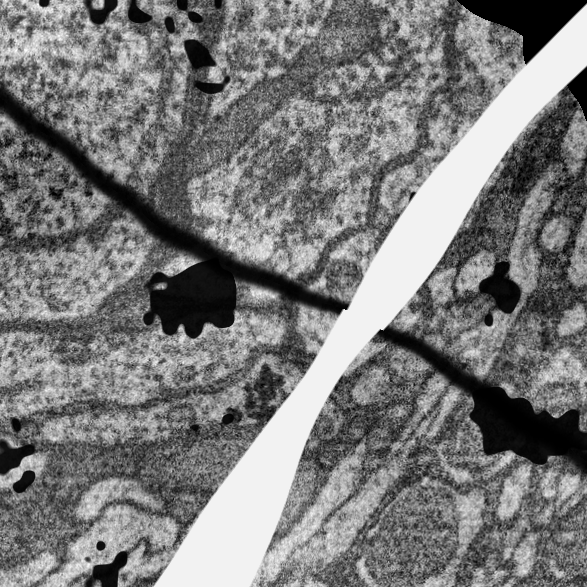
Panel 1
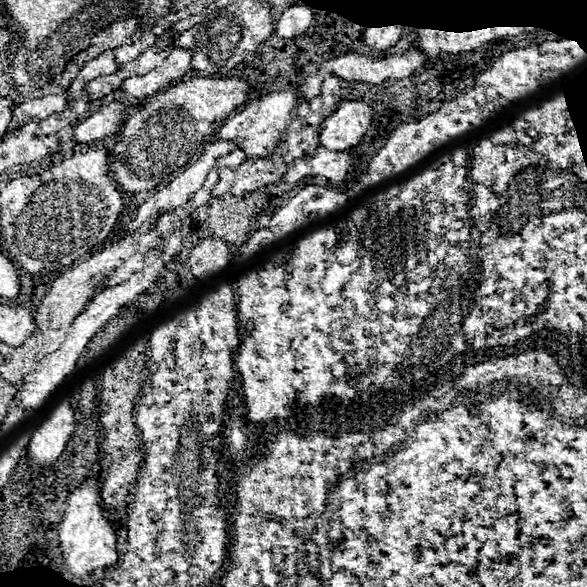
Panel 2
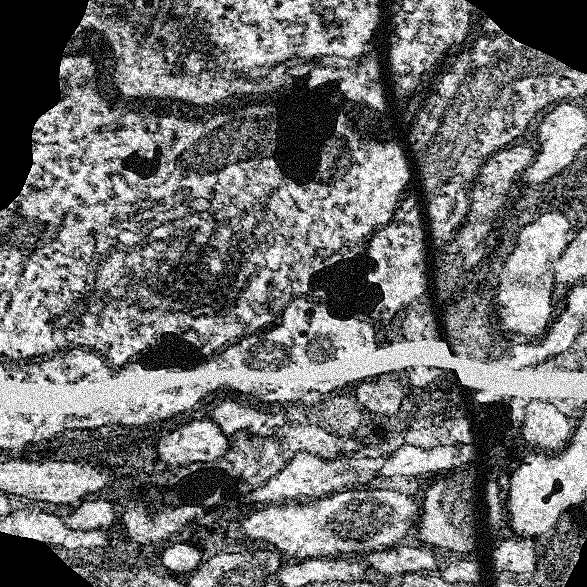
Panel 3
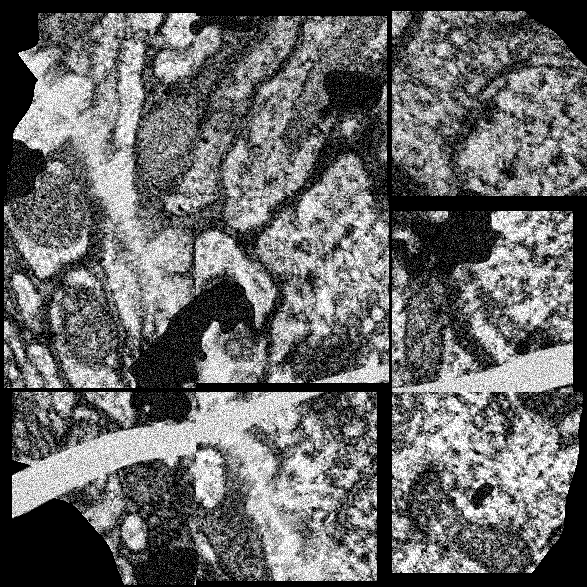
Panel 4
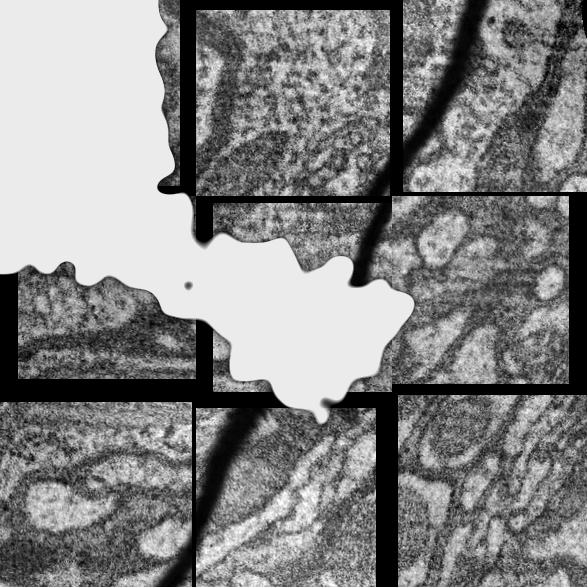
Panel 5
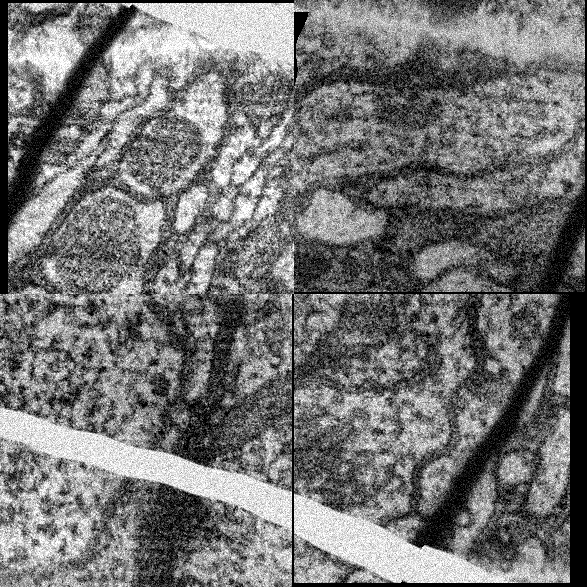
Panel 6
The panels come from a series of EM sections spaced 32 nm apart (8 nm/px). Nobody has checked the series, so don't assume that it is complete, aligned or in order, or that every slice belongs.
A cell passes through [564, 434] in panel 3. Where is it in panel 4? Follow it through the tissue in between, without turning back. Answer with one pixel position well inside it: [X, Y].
[72, 95]

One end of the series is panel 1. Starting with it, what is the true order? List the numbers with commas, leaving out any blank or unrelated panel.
1, 6, 2, 4, 5, 3

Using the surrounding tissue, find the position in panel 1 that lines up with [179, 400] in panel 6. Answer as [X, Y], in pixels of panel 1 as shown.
[154, 127]

